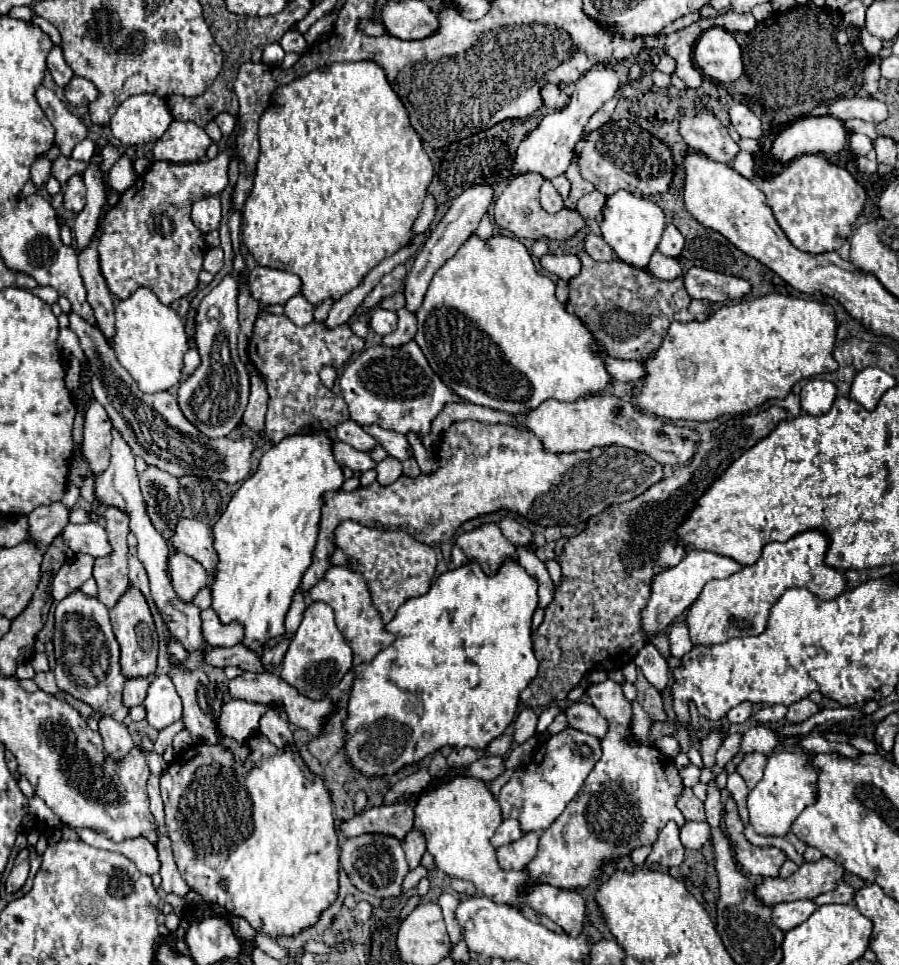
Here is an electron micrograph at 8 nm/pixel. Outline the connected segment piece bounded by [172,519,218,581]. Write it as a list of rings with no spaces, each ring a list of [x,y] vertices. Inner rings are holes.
[[[180,519],[176,533],[172,537],[172,545],[178,551],[190,555],[202,567],[206,567],[210,581],[214,579],[214,567],[218,565],[218,553],[214,551],[212,541],[214,541],[212,531],[196,519]]]

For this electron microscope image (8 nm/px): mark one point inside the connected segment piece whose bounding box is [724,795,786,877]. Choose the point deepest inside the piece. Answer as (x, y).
(757, 861)

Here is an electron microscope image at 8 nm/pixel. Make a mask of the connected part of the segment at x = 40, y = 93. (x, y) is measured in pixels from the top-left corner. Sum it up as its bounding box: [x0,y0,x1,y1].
[36,85,88,157]

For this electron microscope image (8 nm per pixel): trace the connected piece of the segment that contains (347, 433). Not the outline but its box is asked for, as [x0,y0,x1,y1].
[336,421,378,453]

